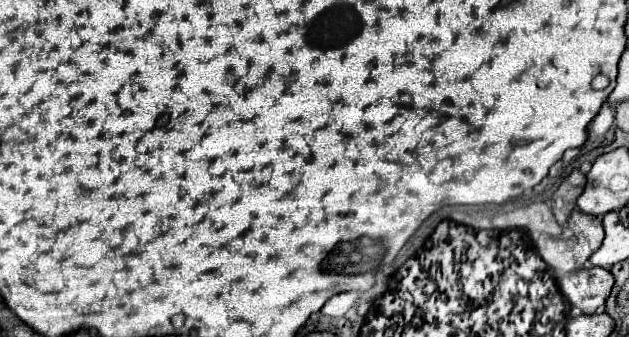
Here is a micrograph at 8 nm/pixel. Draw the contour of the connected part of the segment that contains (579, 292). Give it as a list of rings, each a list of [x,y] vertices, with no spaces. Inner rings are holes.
[[[603,267],[579,269],[561,277],[559,287],[565,299],[579,307],[585,315],[593,315],[599,305],[603,305],[613,289],[613,275]]]

